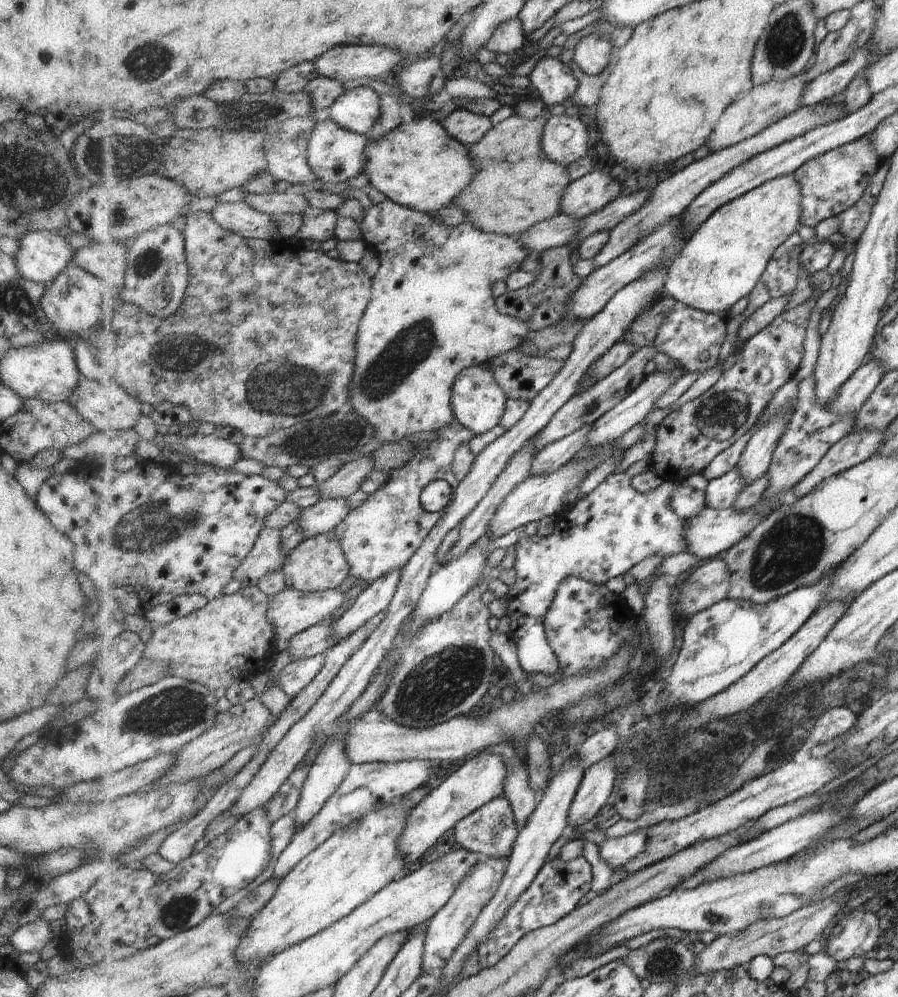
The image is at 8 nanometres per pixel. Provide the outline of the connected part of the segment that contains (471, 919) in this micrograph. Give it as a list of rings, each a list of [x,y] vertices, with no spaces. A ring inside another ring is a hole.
[[[487,857],[485,861],[479,861],[457,887],[454,897],[429,922],[422,960],[423,973],[438,975],[444,969],[457,947],[467,938],[478,916],[497,894],[506,873],[507,860]]]

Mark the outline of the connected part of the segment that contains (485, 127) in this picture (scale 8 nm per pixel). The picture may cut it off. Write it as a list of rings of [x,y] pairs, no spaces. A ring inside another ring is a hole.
[[[462,107],[455,109],[441,123],[453,138],[461,141],[466,147],[482,139],[492,127],[488,116],[475,114]]]

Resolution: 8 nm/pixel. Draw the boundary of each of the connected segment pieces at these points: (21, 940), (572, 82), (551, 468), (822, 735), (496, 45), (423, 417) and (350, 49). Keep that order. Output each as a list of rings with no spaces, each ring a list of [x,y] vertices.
[[[36,918],[19,928],[9,936],[9,945],[19,952],[38,952],[41,947],[53,938],[49,930],[49,923],[41,918]]]
[[[547,55],[536,63],[528,78],[540,93],[547,111],[569,104],[579,87],[571,67],[558,57]]]
[[[592,425],[583,427],[581,430],[563,438],[563,440],[554,442],[539,451],[534,458],[530,476],[536,477],[556,473],[560,468],[571,462],[573,456],[586,445],[591,429]]]
[[[845,705],[821,711],[820,719],[810,734],[809,744],[827,744],[835,738],[841,738],[854,728],[858,717]]]
[[[519,17],[512,18],[497,28],[486,48],[495,54],[513,54],[527,46],[526,32]]]
[[[377,197],[375,202],[364,210],[360,227],[367,244],[372,250],[376,251],[379,258],[379,269],[372,277],[373,296],[360,324],[359,332],[361,332],[361,336],[357,335],[356,372],[353,375],[350,388],[351,404],[347,402],[346,406],[348,409],[359,414],[359,416],[363,416],[367,422],[374,426],[376,432],[374,437],[377,442],[382,442],[383,444],[401,443],[405,441],[404,438],[409,438],[413,434],[440,431],[441,428],[457,422],[456,414],[452,409],[452,388],[459,378],[460,372],[469,367],[483,366],[484,363],[488,363],[493,358],[501,356],[510,350],[517,349],[525,338],[530,337],[531,332],[526,323],[515,317],[503,314],[497,308],[496,298],[493,296],[493,292],[491,292],[493,282],[497,282],[497,280],[504,281],[509,275],[519,271],[521,262],[525,260],[525,256],[529,252],[512,235],[487,233],[471,221],[464,221],[456,227],[443,228],[443,226],[433,224],[433,220],[429,218],[428,213],[422,213],[421,211],[397,204],[391,199]]]
[[[339,45],[314,60],[314,65],[321,77],[341,83],[345,80],[375,78],[379,74],[387,74],[403,58],[406,58],[405,54],[391,49]]]

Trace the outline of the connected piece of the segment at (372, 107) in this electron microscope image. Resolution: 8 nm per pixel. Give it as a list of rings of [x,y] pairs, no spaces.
[[[369,86],[345,91],[330,106],[330,118],[343,128],[369,136],[383,115],[382,96]]]

